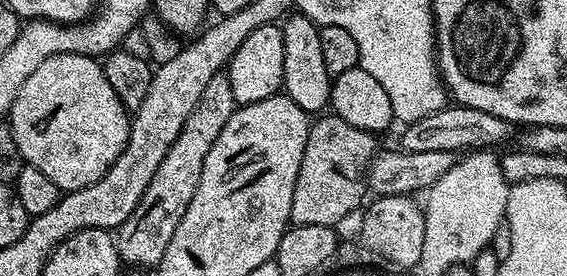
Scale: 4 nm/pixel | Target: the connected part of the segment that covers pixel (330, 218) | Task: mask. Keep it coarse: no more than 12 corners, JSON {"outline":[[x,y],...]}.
{"outline":[[319,116],[291,222],[334,227],[368,189],[375,134]]}

